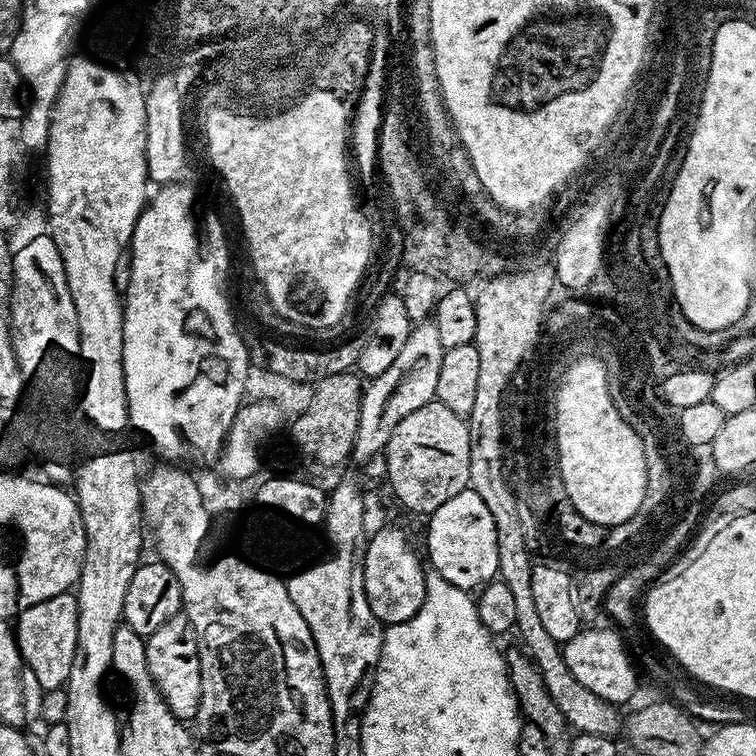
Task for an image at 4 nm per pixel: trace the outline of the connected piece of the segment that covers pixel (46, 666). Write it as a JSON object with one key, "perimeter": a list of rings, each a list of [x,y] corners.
{"perimeter":[[[71,591],[58,594],[54,598],[46,598],[46,602],[38,602],[20,613],[14,620],[14,631],[18,650],[34,670],[34,678],[45,690],[64,688],[70,678],[70,666],[74,666],[74,654],[78,642],[78,602]]]}

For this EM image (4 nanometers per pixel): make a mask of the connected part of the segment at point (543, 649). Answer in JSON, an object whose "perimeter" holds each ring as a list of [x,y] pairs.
{"perimeter":[[[536,619],[530,622],[530,626],[526,626],[522,636],[523,639],[528,639],[526,651],[538,666],[538,670],[542,674],[542,682],[546,682],[546,690],[550,690],[550,698],[554,698],[554,703],[557,704],[558,710],[562,710],[569,726],[577,733],[619,737],[622,732],[621,709],[610,703],[609,700],[598,698],[593,692],[586,690],[586,686],[582,686],[582,682],[578,682],[578,678],[574,678],[574,674],[570,674],[564,661],[562,645],[554,638],[550,638],[550,634],[546,634],[546,630],[540,628]]]}

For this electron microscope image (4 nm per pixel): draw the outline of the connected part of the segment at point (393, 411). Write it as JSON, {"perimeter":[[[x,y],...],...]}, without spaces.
{"perimeter":[[[427,320],[415,325],[410,335],[407,336],[406,344],[402,346],[402,352],[398,354],[393,365],[386,370],[385,374],[373,377],[369,381],[370,386],[365,387],[362,410],[359,412],[358,438],[351,455],[353,461],[365,462],[372,455],[383,453],[390,442],[390,434],[394,434],[394,426],[407,414],[412,414],[414,410],[418,410],[418,407],[424,406],[435,399],[443,357],[444,347],[435,321]]]}

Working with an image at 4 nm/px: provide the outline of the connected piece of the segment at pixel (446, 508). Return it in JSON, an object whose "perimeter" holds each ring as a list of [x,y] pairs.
{"perimeter":[[[471,486],[462,489],[450,502],[438,506],[427,517],[428,520],[428,560],[431,571],[442,574],[446,582],[454,582],[454,586],[469,590],[479,590],[498,576],[498,534],[494,530],[494,518],[482,498]]]}

